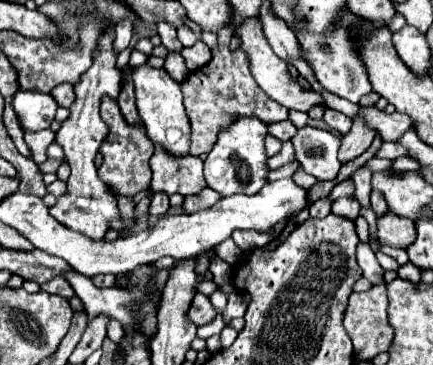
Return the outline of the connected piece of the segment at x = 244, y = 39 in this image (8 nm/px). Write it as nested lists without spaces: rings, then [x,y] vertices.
[[[246,17],[246,19],[234,29],[234,37],[240,39],[240,49],[244,49],[244,53],[248,55],[248,61],[250,61],[250,71],[252,71],[256,83],[260,85],[260,89],[262,89],[268,97],[272,97],[274,101],[278,101],[280,105],[284,105],[284,107],[288,107],[288,109],[306,111],[306,113],[308,113],[314,105],[318,105],[318,103],[324,105],[322,97],[320,97],[316,91],[304,91],[304,89],[298,85],[296,77],[290,75],[288,63],[282,61],[280,57],[276,57],[276,53],[272,53],[272,49],[270,49],[270,45],[268,45],[268,39],[266,39],[266,35],[264,35],[264,31],[262,31],[262,21],[260,21],[260,17]]]

